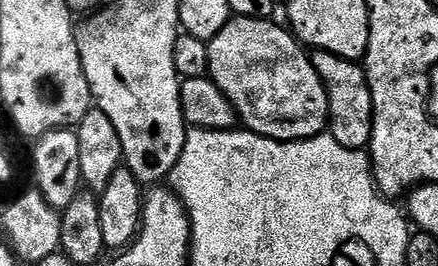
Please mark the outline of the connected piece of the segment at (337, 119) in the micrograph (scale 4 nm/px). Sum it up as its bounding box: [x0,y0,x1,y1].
[311,51,373,150]

